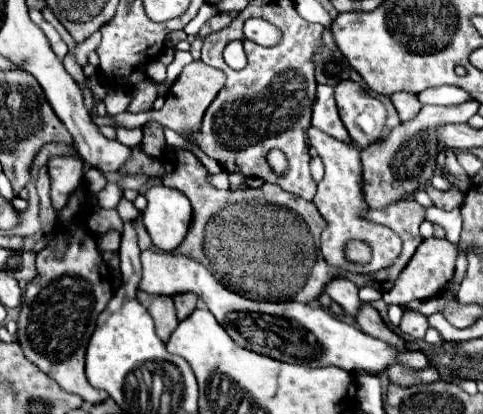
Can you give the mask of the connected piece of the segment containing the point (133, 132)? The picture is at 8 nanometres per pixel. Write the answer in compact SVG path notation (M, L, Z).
M115 126L117 130L117 140L125 146L133 146L133 144L141 144L143 140L143 128L123 128L123 126Z

